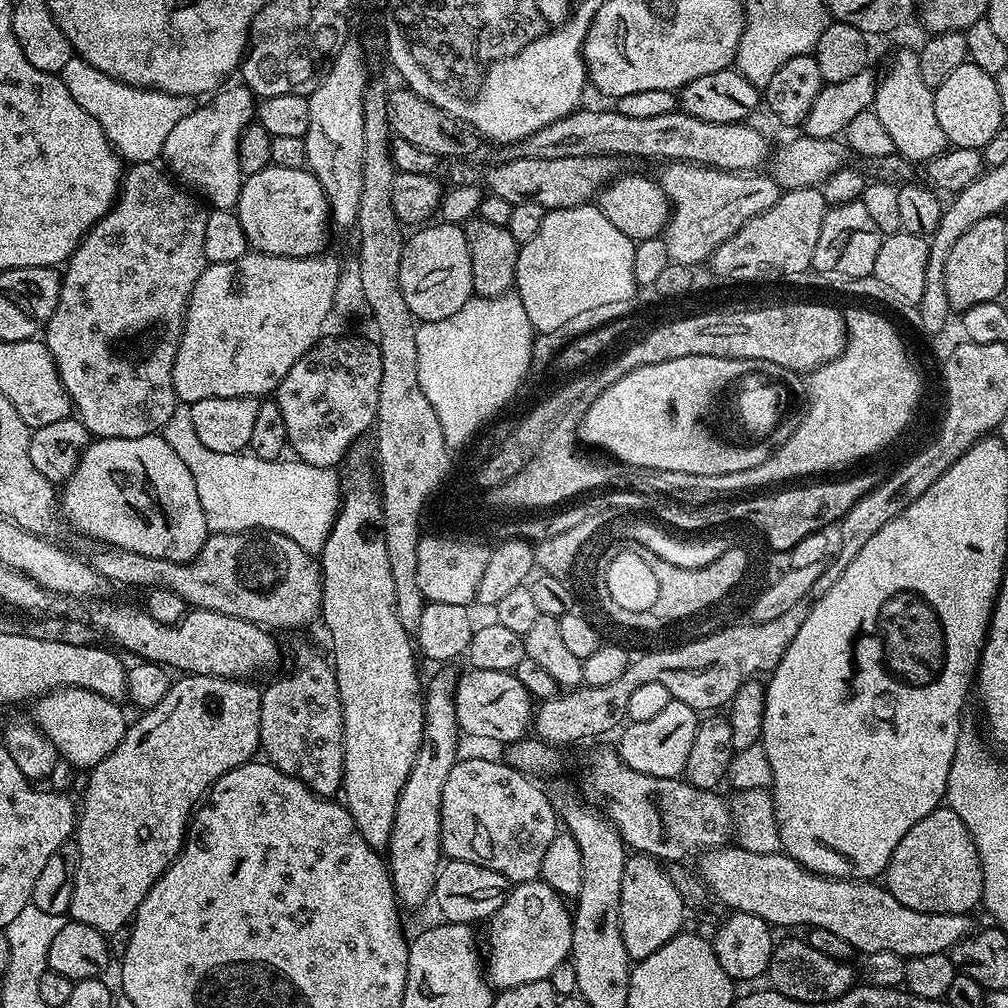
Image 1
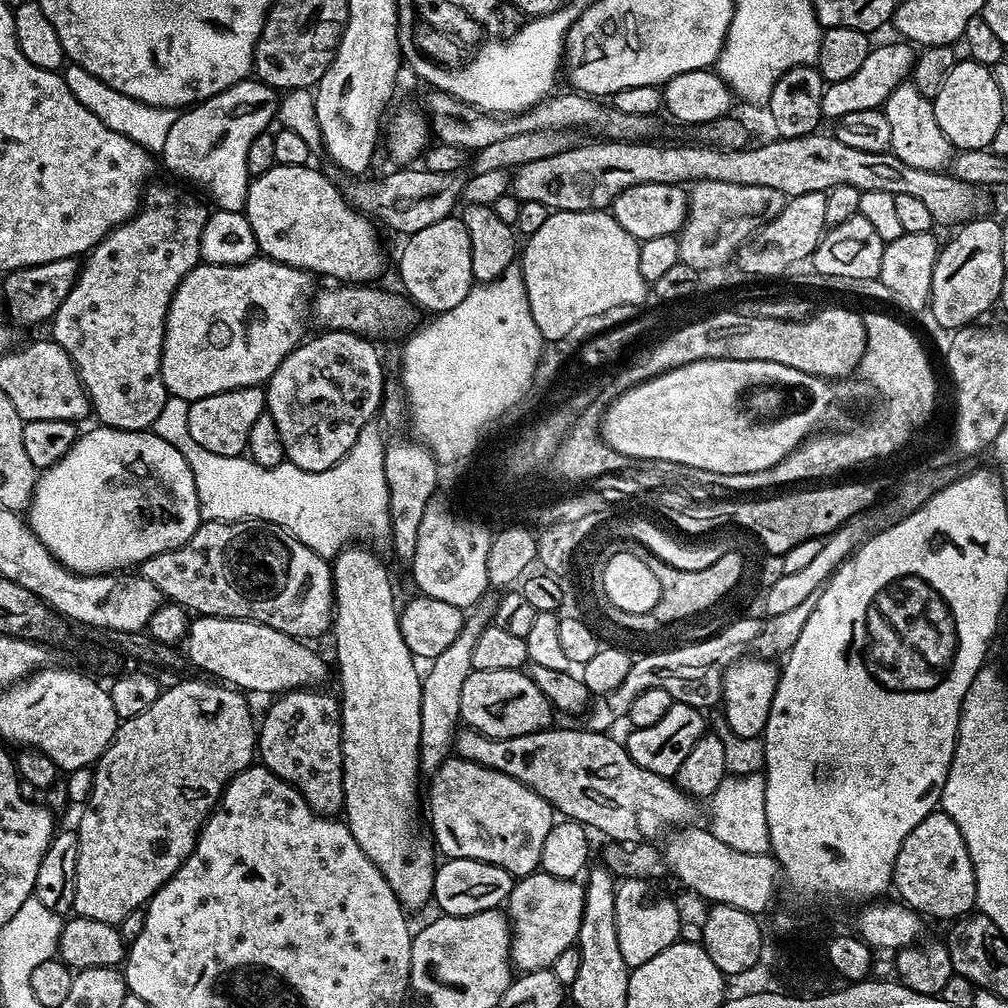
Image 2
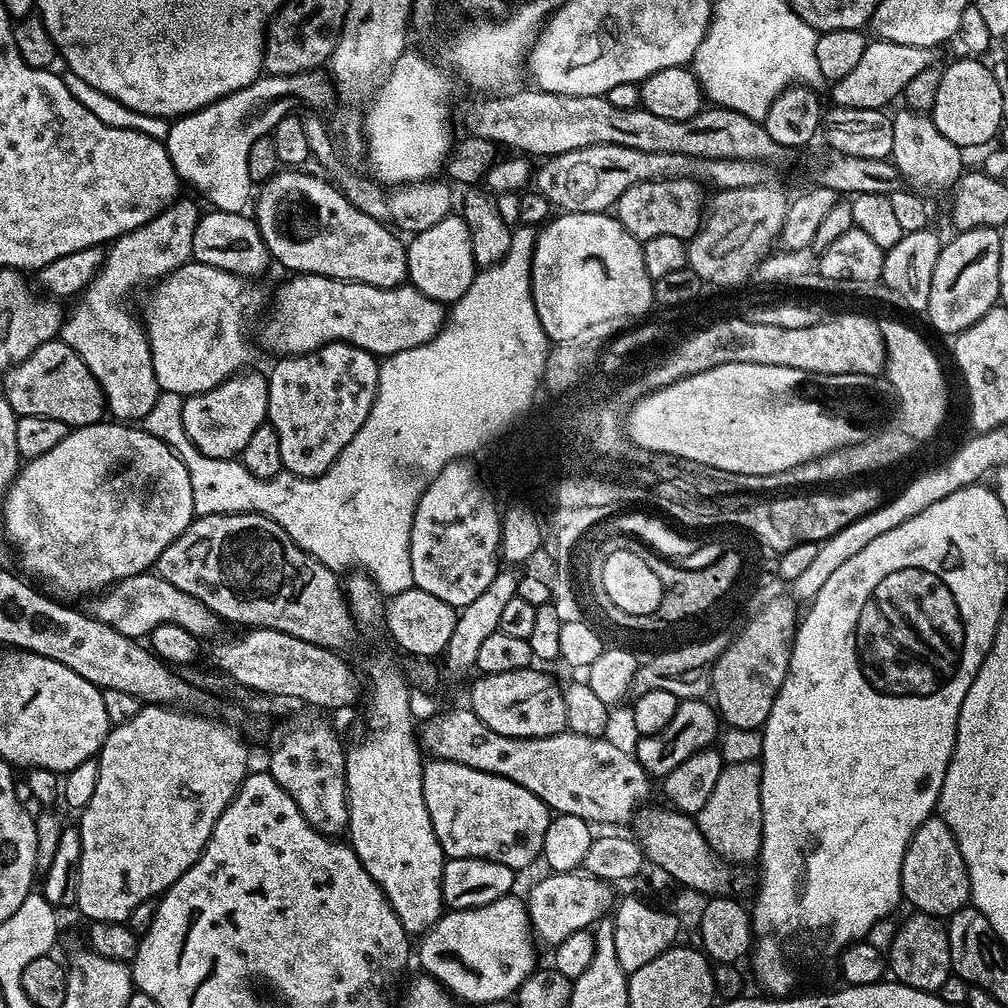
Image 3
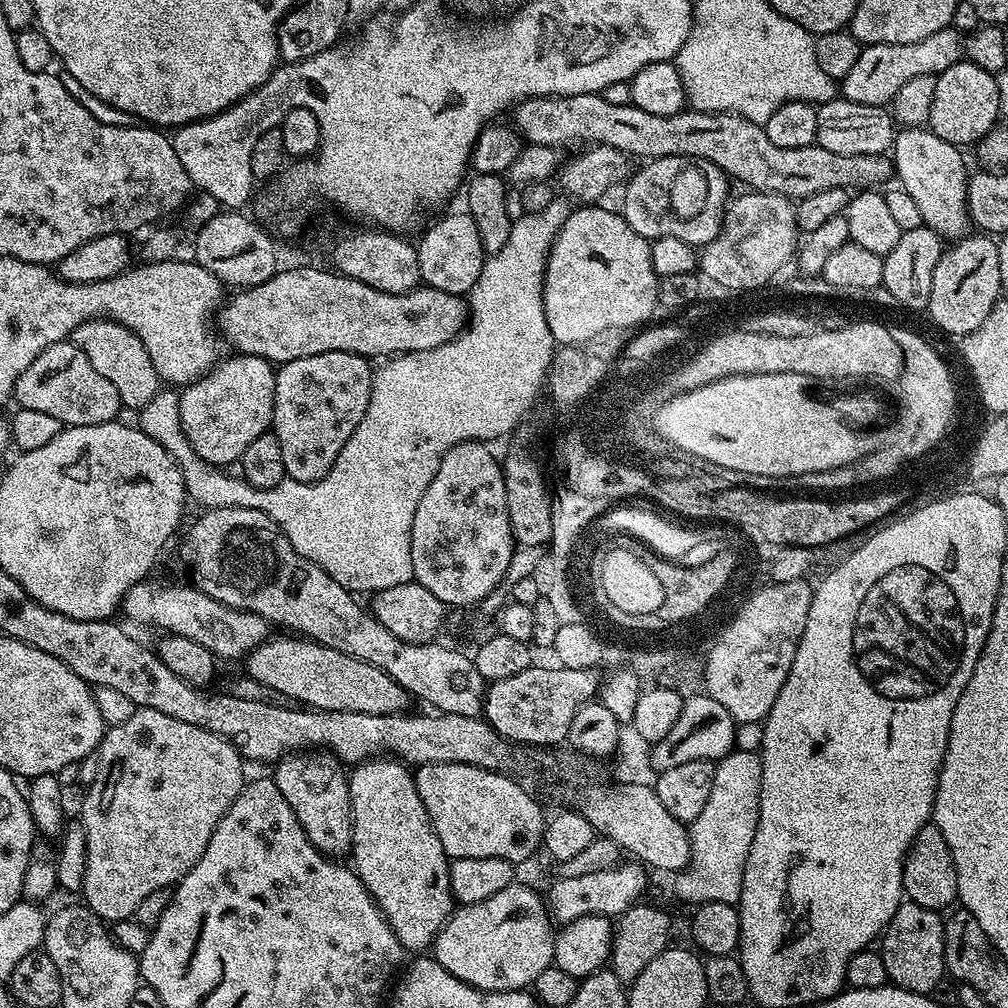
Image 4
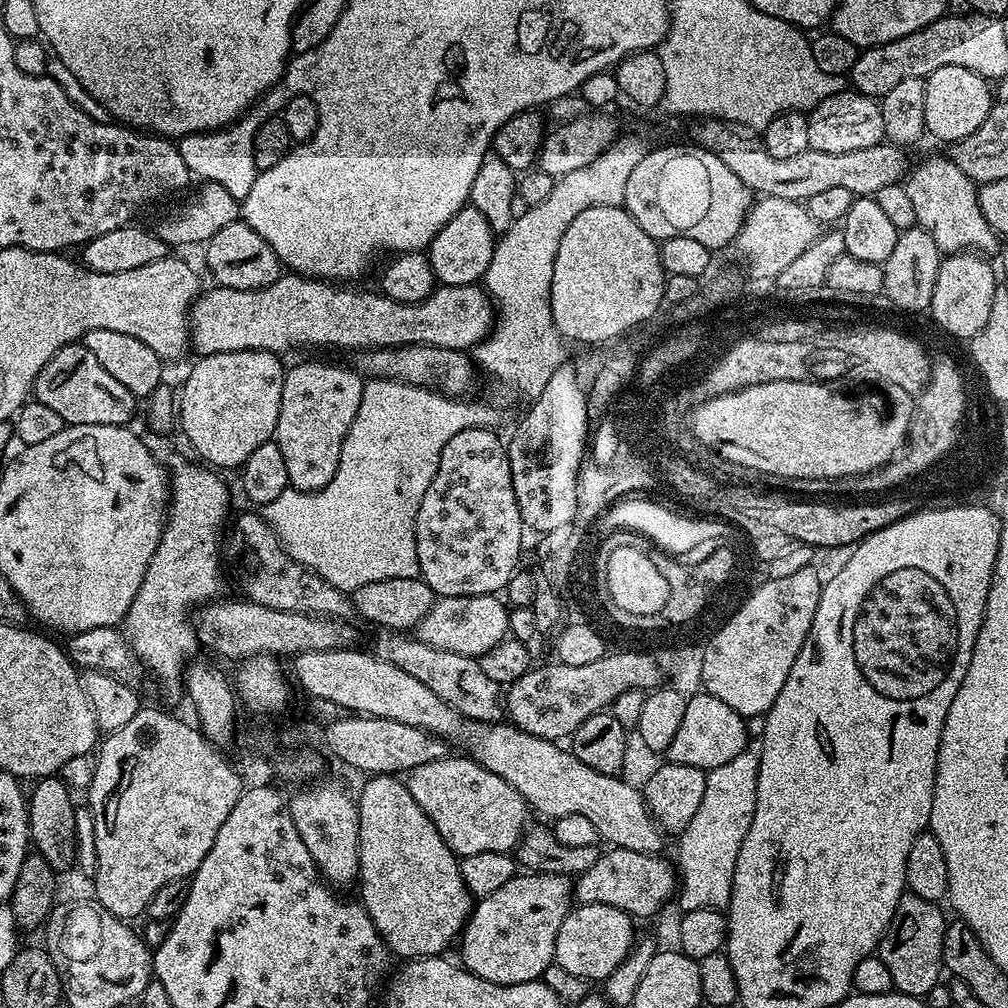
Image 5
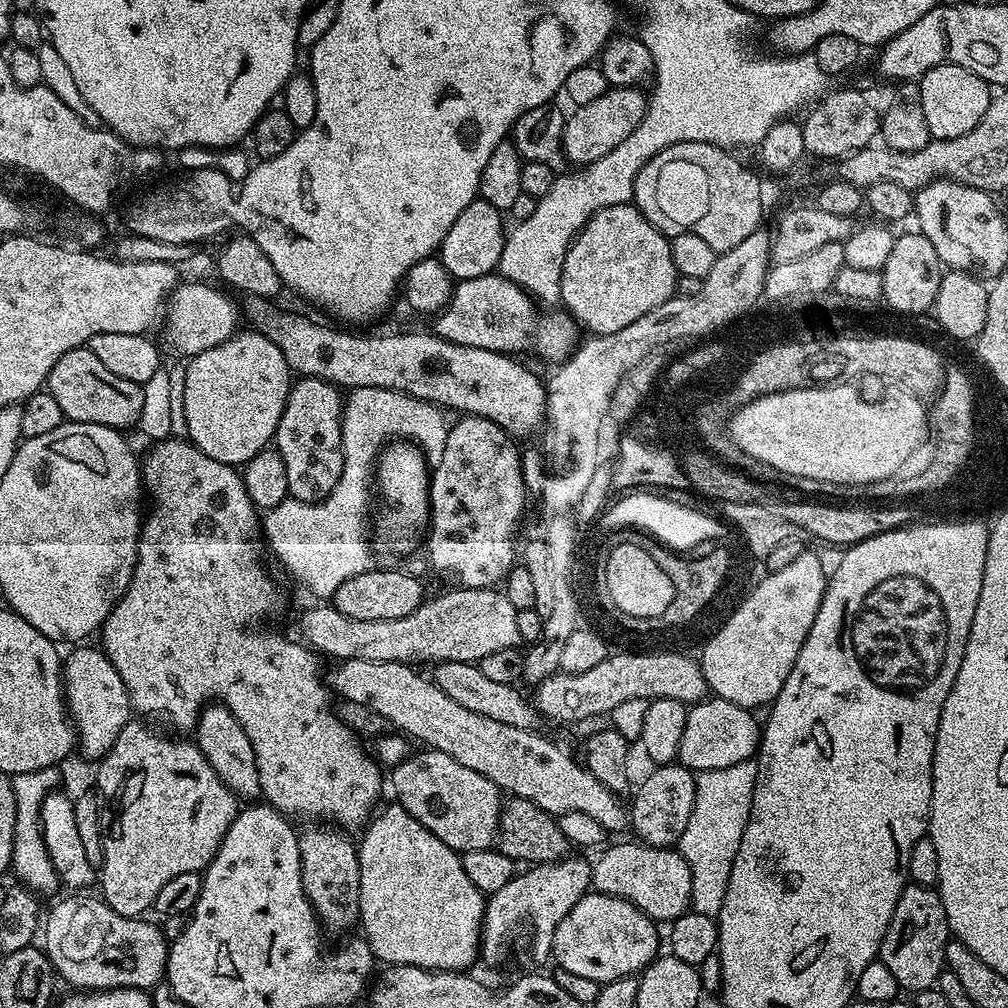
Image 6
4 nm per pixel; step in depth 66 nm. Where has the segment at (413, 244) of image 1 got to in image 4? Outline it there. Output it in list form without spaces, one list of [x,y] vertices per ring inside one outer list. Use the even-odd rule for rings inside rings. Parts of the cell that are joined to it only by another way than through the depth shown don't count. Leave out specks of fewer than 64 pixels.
[[[467,211],[452,212],[432,224],[424,232],[424,237],[416,244],[421,281],[434,290],[446,290],[446,294],[464,296],[472,291],[474,282],[478,282],[478,274],[482,274],[482,266],[486,253],[482,246],[482,238],[478,236],[478,226]]]

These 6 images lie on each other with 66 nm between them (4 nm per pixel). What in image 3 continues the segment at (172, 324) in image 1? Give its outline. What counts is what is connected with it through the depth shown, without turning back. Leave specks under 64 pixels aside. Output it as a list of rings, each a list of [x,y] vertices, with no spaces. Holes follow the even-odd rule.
[[[176,199],[169,208],[150,218],[150,222],[146,222],[141,228],[135,228],[134,231],[118,237],[107,245],[103,266],[73,303],[77,304],[73,306],[72,312],[70,308],[65,315],[64,325],[60,328],[59,339],[64,340],[66,346],[70,346],[70,350],[74,350],[78,358],[82,358],[82,362],[86,362],[90,374],[94,374],[94,378],[100,383],[100,389],[104,391],[107,411],[111,415],[113,412],[116,415],[113,417],[120,422],[142,422],[146,414],[150,414],[154,402],[158,402],[161,394],[158,378],[154,378],[154,362],[150,354],[148,333],[144,331],[141,317],[137,313],[135,316],[128,309],[127,300],[128,295],[135,288],[140,288],[143,284],[155,285],[192,260],[194,230],[202,215],[202,208],[199,208],[194,201],[184,199]]]

